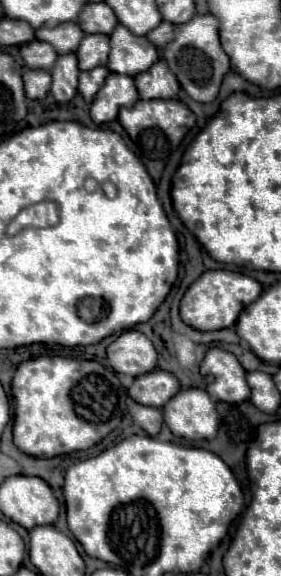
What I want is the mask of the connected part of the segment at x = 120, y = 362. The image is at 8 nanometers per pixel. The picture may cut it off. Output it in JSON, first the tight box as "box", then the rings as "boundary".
{"box":[108,329,156,377],"boundary":[[[128,329],[108,345],[108,361],[116,373],[138,377],[156,369],[156,349],[144,333]]]}

